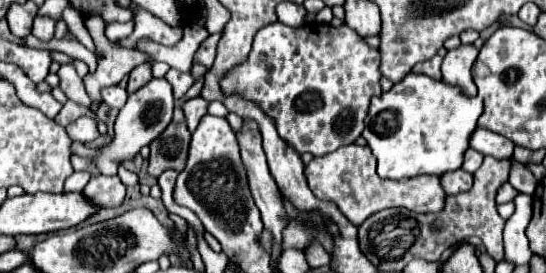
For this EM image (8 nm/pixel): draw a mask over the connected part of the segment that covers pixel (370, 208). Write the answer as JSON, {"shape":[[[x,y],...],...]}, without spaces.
{"shape":[[[340,146],[322,158],[312,158],[312,162],[306,166],[306,178],[312,194],[316,198],[334,202],[354,226],[360,226],[368,216],[394,206],[414,212],[438,212],[442,210],[446,198],[438,176],[422,174],[402,180],[382,180],[376,174],[376,158],[368,146]]]}

